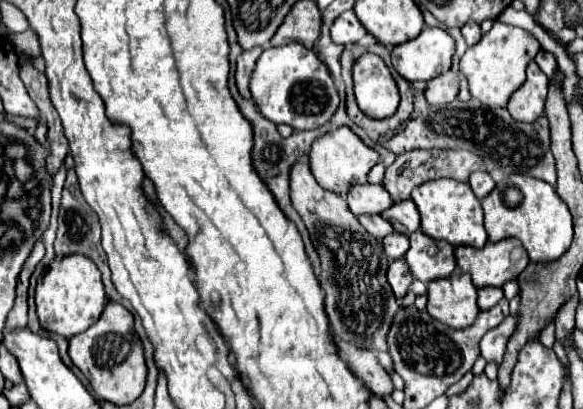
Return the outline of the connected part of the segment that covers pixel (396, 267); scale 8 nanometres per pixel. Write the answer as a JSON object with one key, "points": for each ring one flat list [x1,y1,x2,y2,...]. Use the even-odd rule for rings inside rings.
{"points":[[403,258,401,260,393,260,389,264,387,278,389,278,389,284,391,284,391,288,393,288,397,298,403,298,409,292,409,286,413,282,411,270,409,270,409,266,407,266,407,262]]}

